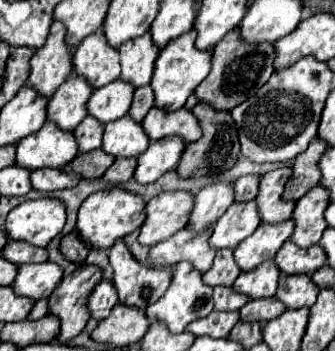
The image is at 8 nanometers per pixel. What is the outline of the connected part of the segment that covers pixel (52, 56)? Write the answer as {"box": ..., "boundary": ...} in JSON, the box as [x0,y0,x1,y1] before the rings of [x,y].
{"box":[28,21,72,97],"boundary":[[[54,21],[50,27],[48,41],[42,49],[38,49],[32,57],[32,69],[28,77],[28,85],[34,85],[36,91],[44,93],[46,97],[52,97],[54,91],[62,81],[72,75],[72,47],[64,41],[66,29],[64,23]]]}

